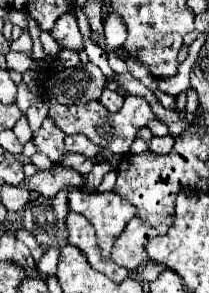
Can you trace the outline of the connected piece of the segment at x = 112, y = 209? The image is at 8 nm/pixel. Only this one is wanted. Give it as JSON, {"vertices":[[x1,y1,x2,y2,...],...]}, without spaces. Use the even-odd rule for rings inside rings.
{"vertices":[[73,188,69,190,67,198,69,198,69,208,85,216,93,224,101,254,103,258,109,258,115,238,135,216,135,206,115,192,99,194,99,192,83,192]]}

